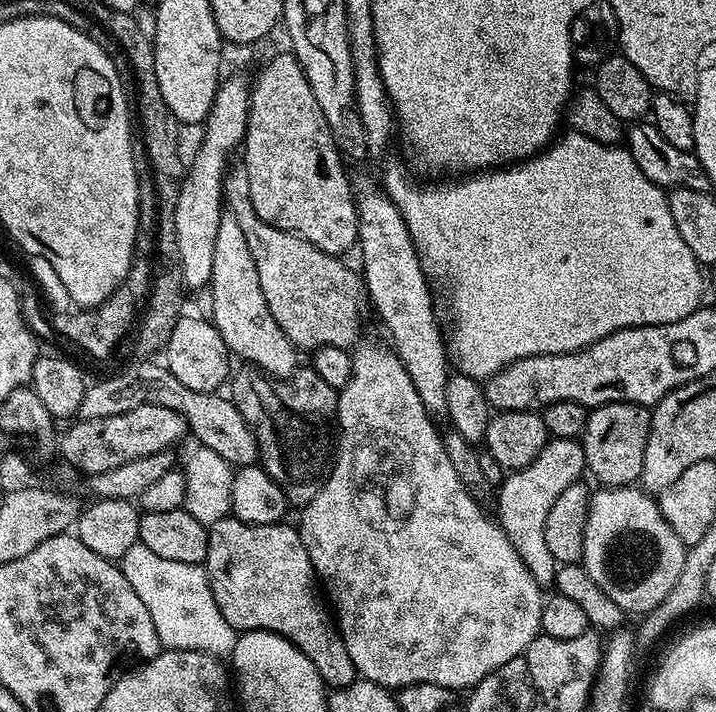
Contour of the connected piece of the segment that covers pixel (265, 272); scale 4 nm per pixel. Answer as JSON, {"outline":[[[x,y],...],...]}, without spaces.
{"outline":[[[242,162],[233,163],[226,173],[224,203],[238,226],[242,226],[242,234],[246,234],[246,246],[250,246],[250,258],[258,266],[258,282],[262,282],[266,306],[270,306],[270,314],[274,314],[274,322],[278,322],[286,338],[297,350],[326,346],[351,349],[361,339],[360,323],[366,307],[361,273],[347,268],[341,257],[318,250],[306,238],[258,218],[250,202],[250,174],[246,174]]]}

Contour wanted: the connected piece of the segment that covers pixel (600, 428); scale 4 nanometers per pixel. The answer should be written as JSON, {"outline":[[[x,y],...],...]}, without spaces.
{"outline":[[[614,402],[591,409],[584,427],[582,443],[587,471],[606,488],[627,488],[635,485],[642,474],[642,458],[646,438],[650,434],[651,411],[642,404]]]}

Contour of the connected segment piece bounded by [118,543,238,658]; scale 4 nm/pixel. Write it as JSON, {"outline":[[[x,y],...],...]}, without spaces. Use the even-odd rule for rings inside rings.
{"outline":[[[138,543],[122,554],[118,566],[126,582],[134,586],[134,594],[142,598],[150,613],[154,630],[158,630],[161,649],[169,652],[201,652],[217,658],[231,657],[238,632],[230,626],[230,622],[226,622],[226,618],[222,618],[222,610],[218,610],[218,602],[214,602],[204,564],[170,562],[170,558],[162,558],[154,554],[154,550]]]}

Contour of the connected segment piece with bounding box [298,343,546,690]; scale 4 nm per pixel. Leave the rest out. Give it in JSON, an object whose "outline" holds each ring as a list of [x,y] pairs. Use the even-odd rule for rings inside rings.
{"outline":[[[364,344],[351,353],[352,373],[349,380],[338,392],[338,451],[336,463],[328,481],[314,494],[300,515],[298,531],[302,538],[302,546],[306,546],[306,554],[310,554],[310,562],[315,570],[323,591],[328,591],[331,611],[340,630],[340,637],[346,642],[346,654],[350,654],[350,662],[354,662],[357,673],[363,679],[380,684],[389,690],[407,688],[410,684],[437,684],[453,690],[471,690],[482,678],[494,674],[510,658],[518,658],[541,635],[540,623],[546,599],[542,586],[526,570],[526,562],[514,550],[508,535],[495,519],[487,516],[485,505],[479,504],[462,486],[462,478],[458,478],[458,470],[450,463],[444,449],[441,433],[431,424],[430,415],[425,410],[421,398],[414,388],[410,375],[406,372],[396,353],[391,347],[383,348],[380,344]]]}

